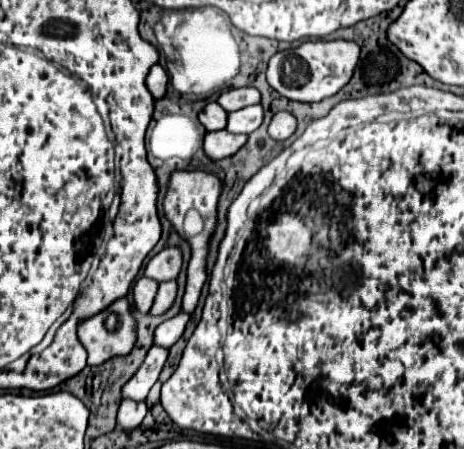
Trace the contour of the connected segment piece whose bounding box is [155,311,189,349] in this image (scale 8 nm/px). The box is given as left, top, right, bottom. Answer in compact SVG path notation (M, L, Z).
M183 311L179 315L175 315L173 319L163 321L155 331L155 345L169 349L183 335L187 321L189 321L189 313L183 313Z

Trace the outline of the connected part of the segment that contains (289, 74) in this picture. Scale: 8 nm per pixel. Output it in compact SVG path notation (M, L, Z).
M345 39L305 41L299 47L279 51L271 57L269 69L267 69L267 81L277 93L281 93L283 97L291 101L301 101L301 103L317 101L319 103L335 95L337 91L343 89L343 85L349 83L359 63L359 53L361 49L355 41L345 41Z

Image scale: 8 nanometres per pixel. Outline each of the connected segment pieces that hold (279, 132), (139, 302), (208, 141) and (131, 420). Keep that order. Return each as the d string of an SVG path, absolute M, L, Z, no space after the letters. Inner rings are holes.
M287 111L275 113L271 123L269 123L269 135L277 141L289 139L295 133L295 129L297 129L297 119Z
M141 277L135 287L133 287L133 293L135 293L135 305L141 313L149 313L151 305L153 305L153 299L157 295L157 287L159 283L149 279L149 277Z
M213 131L205 135L205 153L211 159L233 157L247 143L247 135L233 135L229 131Z
M123 399L121 407L119 407L119 415L117 415L117 425L123 431L131 431L137 425L141 425L143 417L147 413L147 405L145 401L133 401L133 399Z

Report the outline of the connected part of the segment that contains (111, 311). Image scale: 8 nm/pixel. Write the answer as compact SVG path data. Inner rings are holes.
M127 297L117 299L113 305L109 305L109 309L105 309L105 311L97 313L95 317L87 319L85 323L81 323L79 341L83 343L83 347L89 353L89 359L87 359L89 365L103 365L105 361L109 361L113 357L129 355L133 351L133 345L137 343L137 325L135 325L135 317L131 313Z

